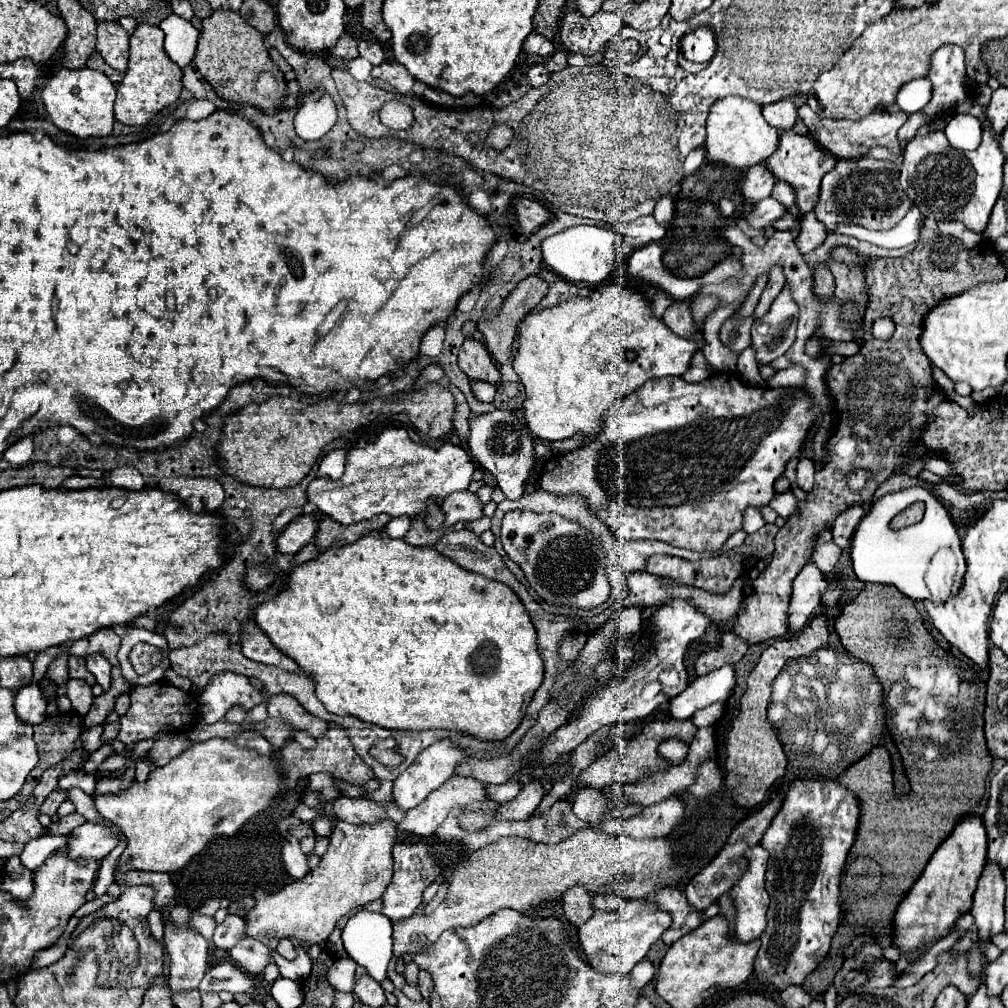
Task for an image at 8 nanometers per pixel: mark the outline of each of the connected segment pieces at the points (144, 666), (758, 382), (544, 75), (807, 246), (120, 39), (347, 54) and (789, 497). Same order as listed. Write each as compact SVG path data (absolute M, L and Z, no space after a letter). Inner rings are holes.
M145 642L135 644L133 650L131 650L131 656L129 656L129 660L131 660L137 674L151 672L153 668L157 668L161 664L161 658L163 658L161 650L151 646L151 644L145 644Z
M747 347L738 357L736 372L742 380L755 386L765 386L765 381L759 373L759 366L755 359L756 352Z
M541 64L531 66L531 70L527 72L527 76L529 76L531 88L539 88L539 86L543 86L543 84L549 80L549 72L547 72Z
M809 212L801 218L801 232L795 244L799 250L813 250L825 240L825 234L827 234L827 228L813 216L813 212Z
M119 22L97 24L97 50L111 68L125 72L129 60L129 36Z
M343 34L337 44L331 48L331 54L337 56L337 58L343 58L343 60L353 60L353 58L359 58L359 50L357 50L357 40L351 38L349 34Z
M791 492L777 494L777 496L773 496L773 500L769 502L769 506L771 506L779 516L787 518L787 516L791 516L791 514L795 512L795 508L797 508L797 498L795 498Z

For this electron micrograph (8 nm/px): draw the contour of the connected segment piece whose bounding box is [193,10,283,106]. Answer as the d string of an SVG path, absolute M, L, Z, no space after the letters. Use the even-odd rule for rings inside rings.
M215 10L209 18L203 20L203 32L199 36L193 64L201 72L201 76L213 86L215 94L225 102L255 106L259 98L253 88L253 78L263 70L275 72L275 78L283 84L283 72L271 62L261 32L257 32L233 10Z

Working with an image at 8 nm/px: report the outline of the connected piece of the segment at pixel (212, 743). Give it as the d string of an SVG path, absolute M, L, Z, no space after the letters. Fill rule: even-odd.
M211 738L205 742L197 742L179 756L171 758L165 766L149 772L145 782L133 780L127 790L117 794L101 794L93 796L93 804L97 812L115 824L127 838L127 848L117 860L117 872L125 874L131 870L141 872L175 872L181 870L195 854L199 854L209 840L217 836L233 836L241 824L245 824L251 816L265 810L273 796L281 790L281 774L275 770L277 760L273 756L261 756L257 752L249 752L249 748L239 748L233 740Z

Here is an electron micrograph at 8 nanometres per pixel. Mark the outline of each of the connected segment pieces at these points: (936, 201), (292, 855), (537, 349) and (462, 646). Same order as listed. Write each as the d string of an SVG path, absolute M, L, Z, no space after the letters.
M983 130L983 140L977 150L963 152L949 144L945 132L929 132L929 136L915 136L903 150L903 166L913 188L913 204L921 210L925 220L963 222L969 230L983 234L997 196L1003 188L1003 162L997 150L997 138L991 130Z
M287 836L285 844L283 844L283 862L285 862L285 868L291 878L299 880L309 872L305 854L299 850L299 840L293 836Z
M607 282L603 288L595 290L591 296L587 298L571 298L563 304L559 304L557 308L551 308L551 310L543 310L543 312L531 312L521 324L519 324L519 332L521 332L521 344L519 344L519 352L517 356L513 358L513 368L515 372L519 374L521 378L521 384L525 386L525 418L527 418L527 424L529 424L529 430L543 438L543 440L563 440L563 438L571 438L573 434L595 434L601 430L601 416L603 412L607 412L607 408L611 406L619 406L621 404L621 398L623 394L631 394L633 390L641 388L641 384L645 384L647 380L651 378L663 378L663 376L683 376L683 372L687 370L689 366L689 360L693 356L693 352L697 350L697 346L693 342L687 342L685 338L673 334L665 324L663 320L657 320L653 318L651 310L649 310L649 302L639 294L635 292L633 288L629 286L623 286L623 284L615 284L615 282Z
M385 530L369 532L361 540L353 544L345 544L341 548L327 548L317 558L293 566L289 572L285 590L275 594L271 600L259 604L253 610L253 620L273 642L275 648L279 648L285 656L291 656L315 680L315 694L329 712L341 714L341 716L353 714L381 728L391 728L391 730L449 728L449 730L469 732L479 740L505 740L521 724L535 690L543 682L543 660L539 658L539 652L537 652L535 628L531 624L531 618L525 606L509 586L461 568L459 564L441 556L435 548L429 548L429 546L419 548L419 546L407 544L405 540L389 538Z

